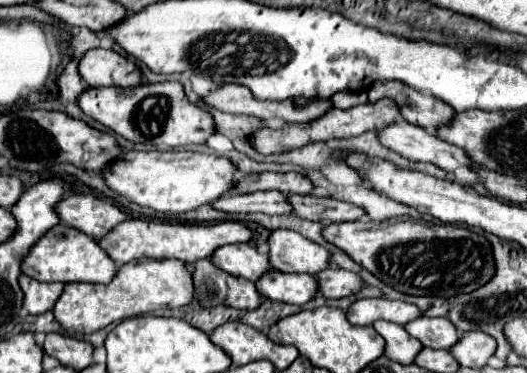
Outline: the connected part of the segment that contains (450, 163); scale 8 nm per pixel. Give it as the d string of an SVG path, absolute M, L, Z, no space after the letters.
M397 120L385 128L379 128L377 138L385 148L401 154L407 160L431 162L447 172L453 172L459 166L473 164L461 148L405 120Z

